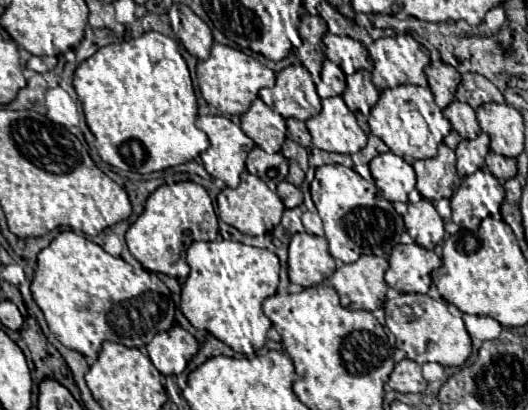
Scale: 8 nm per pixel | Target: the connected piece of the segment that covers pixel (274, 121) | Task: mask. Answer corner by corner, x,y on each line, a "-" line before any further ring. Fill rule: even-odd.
257,98
245,114
241,114
241,130
267,154
279,152
287,134
285,118
271,110
261,98

